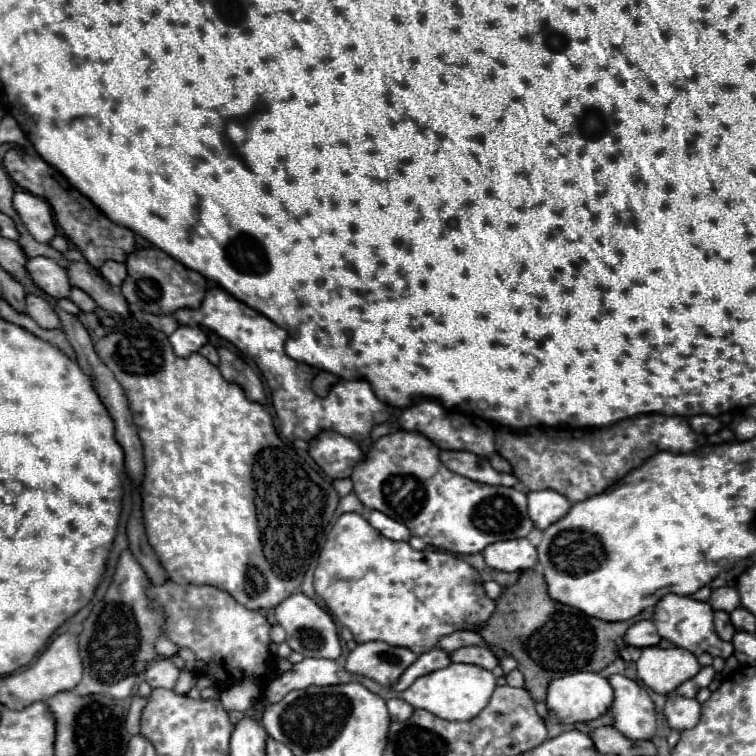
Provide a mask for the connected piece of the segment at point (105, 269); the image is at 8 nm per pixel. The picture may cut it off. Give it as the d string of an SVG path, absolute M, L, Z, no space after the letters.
M107 261L101 269L101 275L111 283L111 285L121 285L123 279L127 277L127 269L123 263L117 263L117 261Z

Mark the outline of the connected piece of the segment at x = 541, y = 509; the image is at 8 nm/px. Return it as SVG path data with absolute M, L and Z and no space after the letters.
M551 489L529 491L527 497L529 497L529 515L537 529L549 527L551 523L555 523L555 519L561 519L571 509L571 501Z

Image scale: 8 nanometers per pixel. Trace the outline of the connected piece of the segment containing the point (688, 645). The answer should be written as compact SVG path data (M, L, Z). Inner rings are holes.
M669 593L655 605L655 613L653 613L651 621L655 623L655 627L657 627L657 631L663 639L671 641L677 647L689 649L693 655L701 655L701 653L707 651L713 657L729 659L734 653L731 643L725 643L715 635L713 609L711 609L709 603L701 603L701 601L695 601L691 597L681 597L681 595Z

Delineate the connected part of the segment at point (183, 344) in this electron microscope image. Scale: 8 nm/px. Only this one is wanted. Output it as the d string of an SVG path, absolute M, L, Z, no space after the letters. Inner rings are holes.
M179 325L171 335L169 341L173 345L175 355L179 357L189 357L191 353L197 353L205 343L207 343L207 335L199 329L199 327L185 327Z

